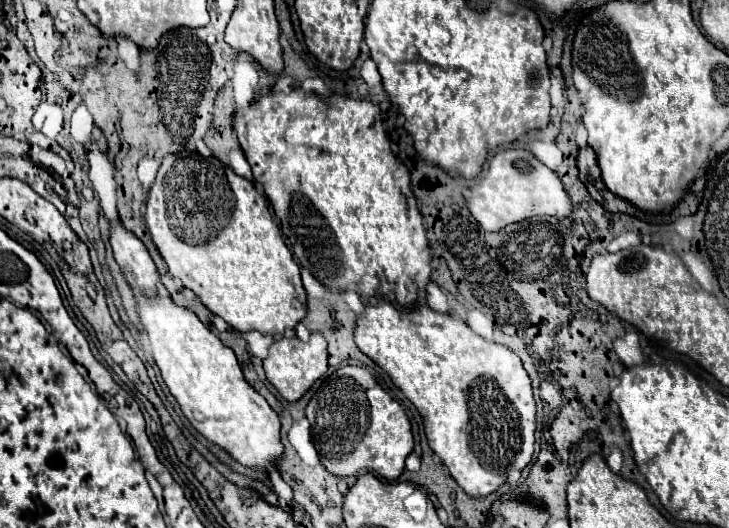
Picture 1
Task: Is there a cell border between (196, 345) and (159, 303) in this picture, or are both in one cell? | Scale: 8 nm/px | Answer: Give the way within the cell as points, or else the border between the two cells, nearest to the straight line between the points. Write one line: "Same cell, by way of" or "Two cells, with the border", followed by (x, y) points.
Same cell, by way of (192, 345)

